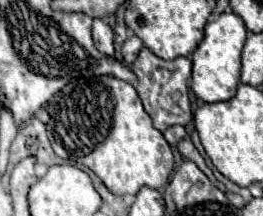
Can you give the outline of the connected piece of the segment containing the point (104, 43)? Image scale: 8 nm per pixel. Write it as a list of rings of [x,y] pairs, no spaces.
[[[94,19],[92,37],[94,37],[94,45],[100,53],[114,57],[114,31],[110,29],[110,25],[104,19]]]

